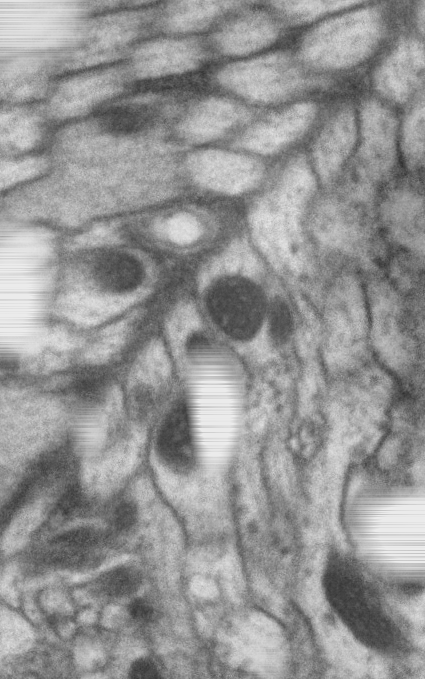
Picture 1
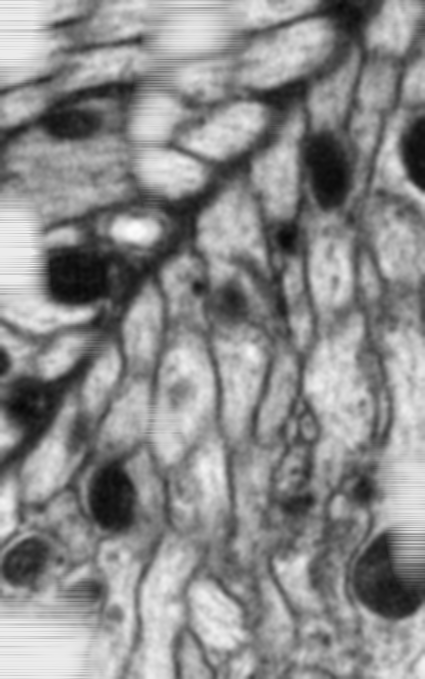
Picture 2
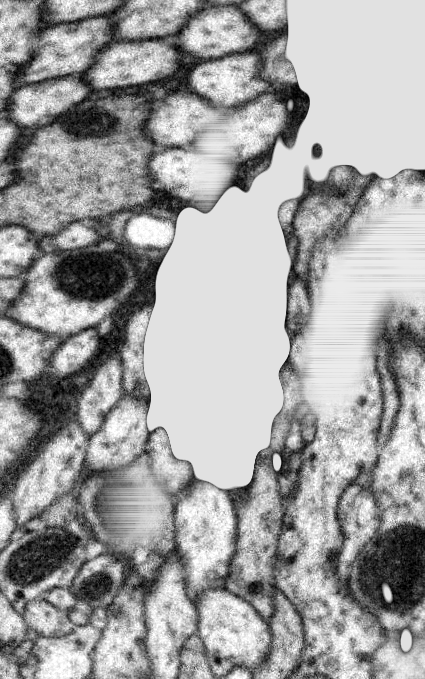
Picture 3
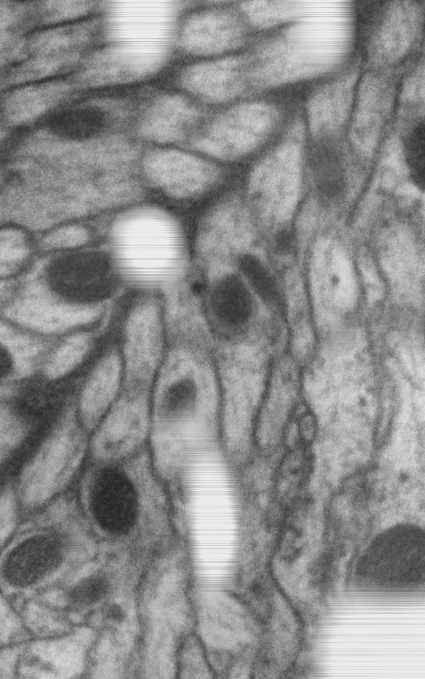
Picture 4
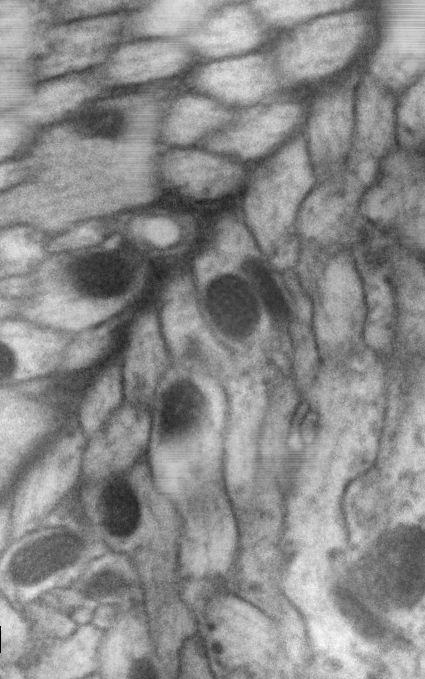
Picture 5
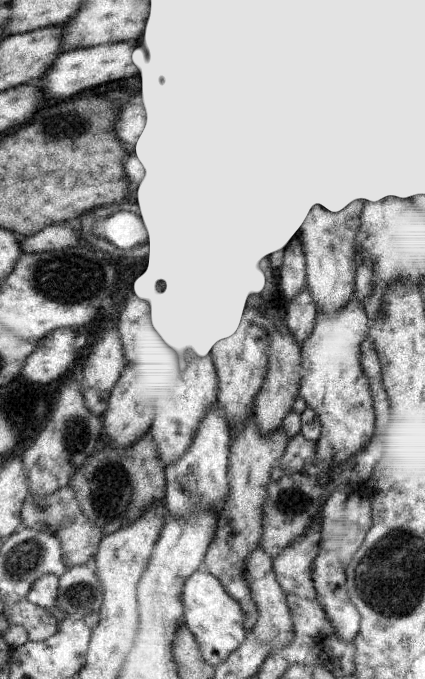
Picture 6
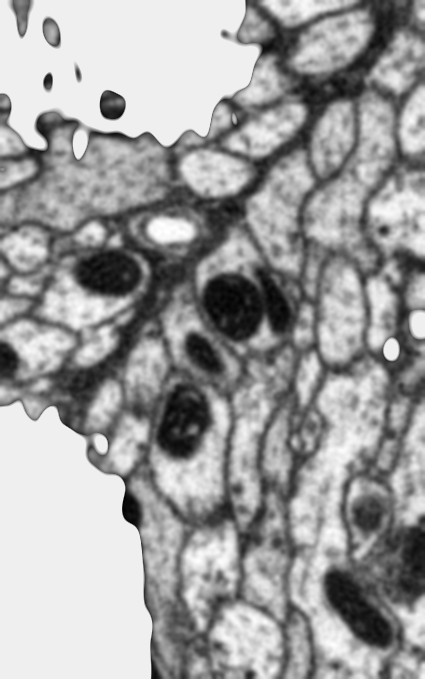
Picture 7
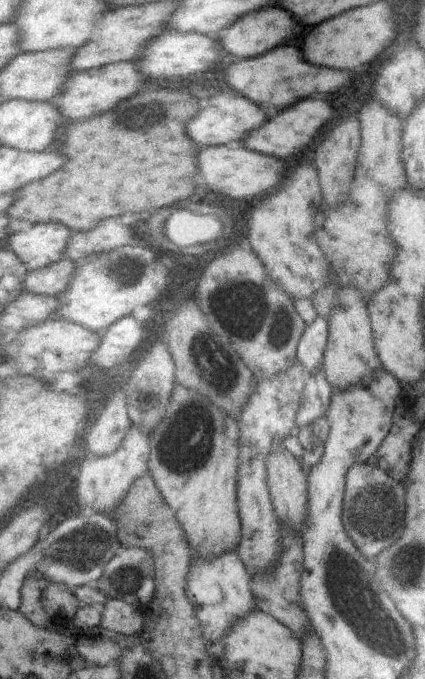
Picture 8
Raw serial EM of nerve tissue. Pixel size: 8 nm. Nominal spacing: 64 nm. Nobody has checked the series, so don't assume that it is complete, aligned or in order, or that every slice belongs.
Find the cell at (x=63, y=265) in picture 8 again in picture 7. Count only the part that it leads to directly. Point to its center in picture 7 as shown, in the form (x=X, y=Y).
(x=32, y=285)

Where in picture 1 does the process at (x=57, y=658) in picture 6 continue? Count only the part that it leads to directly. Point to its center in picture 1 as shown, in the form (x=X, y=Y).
(x=90, y=649)

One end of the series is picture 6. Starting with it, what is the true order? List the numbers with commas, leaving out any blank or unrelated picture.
6, 2, 4, 3, 5, 7, 1, 8

